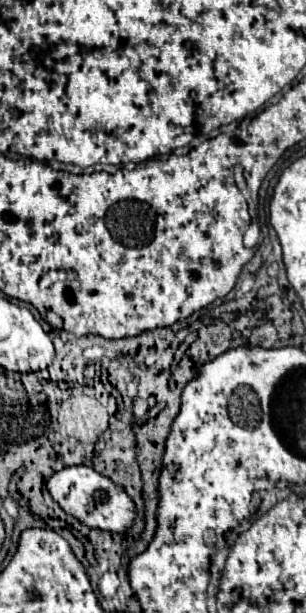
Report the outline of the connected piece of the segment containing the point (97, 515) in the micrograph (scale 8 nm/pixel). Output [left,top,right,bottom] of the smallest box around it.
[46,466,136,534]

